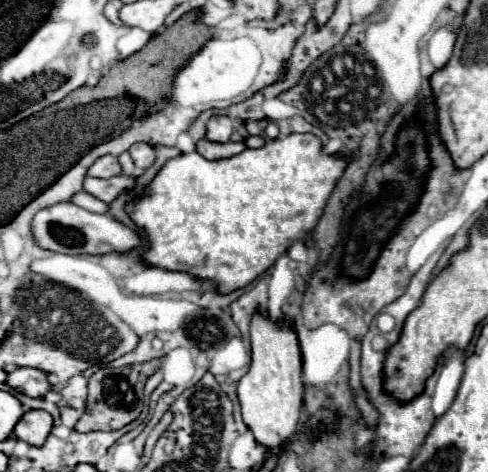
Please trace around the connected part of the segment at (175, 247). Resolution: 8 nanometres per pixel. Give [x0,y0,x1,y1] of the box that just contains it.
[132,134,350,292]

